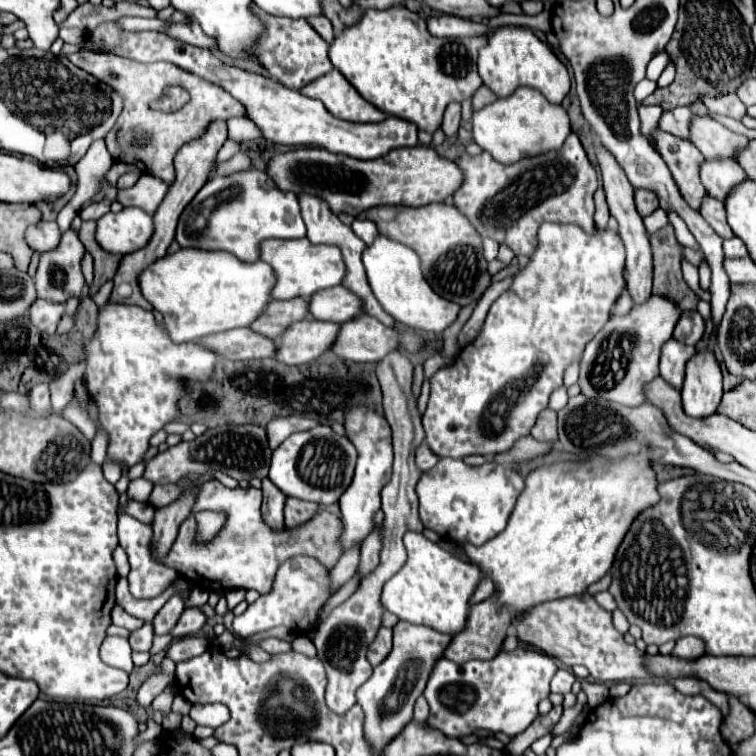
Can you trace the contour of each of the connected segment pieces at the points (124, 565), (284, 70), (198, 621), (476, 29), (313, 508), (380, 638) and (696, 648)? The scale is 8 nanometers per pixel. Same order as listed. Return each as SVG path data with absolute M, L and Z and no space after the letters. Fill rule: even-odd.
M117 546L113 552L113 559L119 577L127 577L130 571L127 554L121 546Z
M265 15L265 19L269 19L269 31L265 31L265 39L261 41L261 65L271 73L273 79L289 89L303 89L317 77L333 71L333 65L327 57L329 45L309 27L305 19L273 15Z
M189 607L189 609L183 611L183 615L179 617L177 625L169 631L169 635L173 639L179 639L179 637L185 637L185 635L191 635L191 633L201 631L201 627L205 623L207 623L207 617L197 607Z
M439 15L427 19L427 29L433 37L483 37L489 27L483 23L473 23L455 15Z
M287 499L285 503L285 525L289 529L301 527L307 521L311 521L319 511L317 503L311 501L303 501L303 499Z
M381 627L377 631L377 637L373 639L373 643L367 649L367 661L375 667L379 665L391 651L391 639L393 639L393 631L389 627Z
M683 637L683 639L677 641L671 655L677 657L677 659L693 661L693 659L699 659L701 655L705 655L705 645L697 637Z

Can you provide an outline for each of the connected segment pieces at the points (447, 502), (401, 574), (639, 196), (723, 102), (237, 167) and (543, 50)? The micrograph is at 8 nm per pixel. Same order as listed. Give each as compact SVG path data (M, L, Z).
M439 459L439 463L431 471L425 471L417 483L419 517L427 529L439 533L443 539L483 545L507 525L507 519L513 511L513 505L521 489L523 489L523 477L509 465L487 461L481 467L469 467L461 459Z
M407 531L403 543L407 549L407 561L385 583L381 595L383 607L401 621L421 623L449 635L461 631L469 613L469 597L481 579L479 567L453 557L441 545L429 541L417 531Z
M635 189L635 205L641 217L647 217L649 213L653 213L659 203L657 203L657 195L649 189Z
M727 93L727 95L699 95L699 99L703 101L703 105L709 111L733 117L733 119L741 119L745 115L745 105L737 99L735 93Z
M239 151L239 153L235 153L229 161L219 163L217 175L231 175L231 173L237 173L237 171L245 171L245 169L249 169L249 167L251 167L251 159L249 159L243 151Z
M505 25L495 29L487 37L487 45L479 49L479 75L483 83L497 95L511 95L517 87L529 85L545 95L549 103L561 103L569 93L571 81L567 67L557 59L557 55L549 49L547 43L539 41L529 27L513 27Z

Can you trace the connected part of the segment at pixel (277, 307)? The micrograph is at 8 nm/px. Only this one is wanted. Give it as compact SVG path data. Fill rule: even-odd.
M295 297L289 301L273 301L269 307L261 313L261 319L253 321L253 331L267 335L271 339L281 337L293 323L305 319L309 315L309 303L307 299Z

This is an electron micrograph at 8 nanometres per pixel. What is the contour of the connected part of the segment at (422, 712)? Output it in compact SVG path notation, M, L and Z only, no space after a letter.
M419 697L415 703L415 721L425 723L429 719L429 705L425 701L425 697Z

